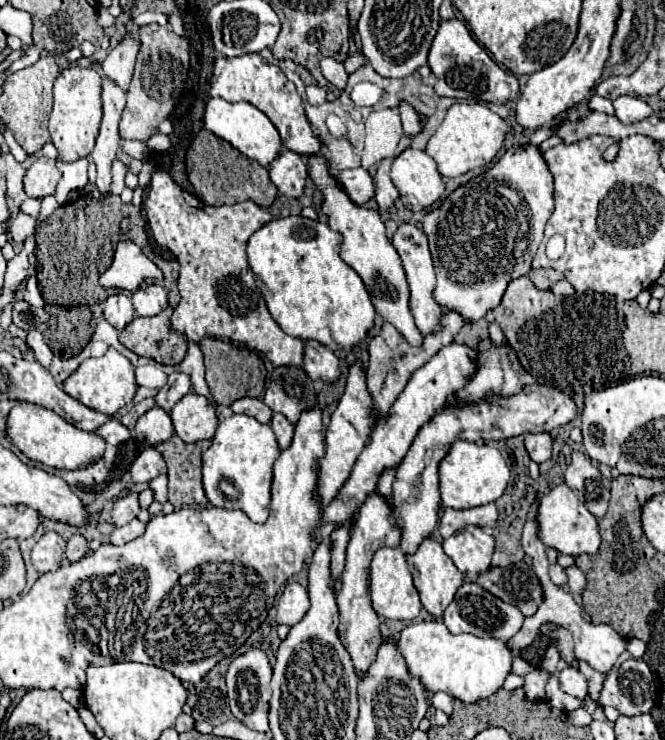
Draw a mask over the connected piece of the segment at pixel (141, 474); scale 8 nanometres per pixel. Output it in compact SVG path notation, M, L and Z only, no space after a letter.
M155 447L143 449L141 455L133 461L133 465L129 469L133 483L147 483L147 481L155 479L157 475L161 475L165 471L167 471L165 461L163 461L161 453Z

